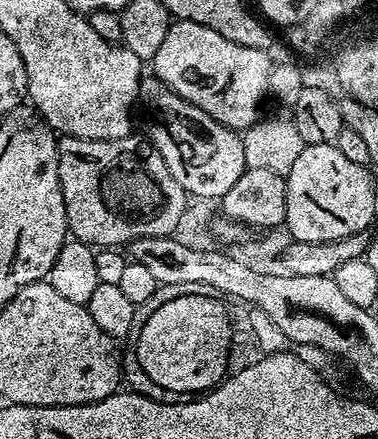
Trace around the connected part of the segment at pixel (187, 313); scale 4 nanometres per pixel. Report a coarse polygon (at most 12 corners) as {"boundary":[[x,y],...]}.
{"boundary":[[175,294],[136,332],[144,373],[166,391],[227,378],[226,315]]}

